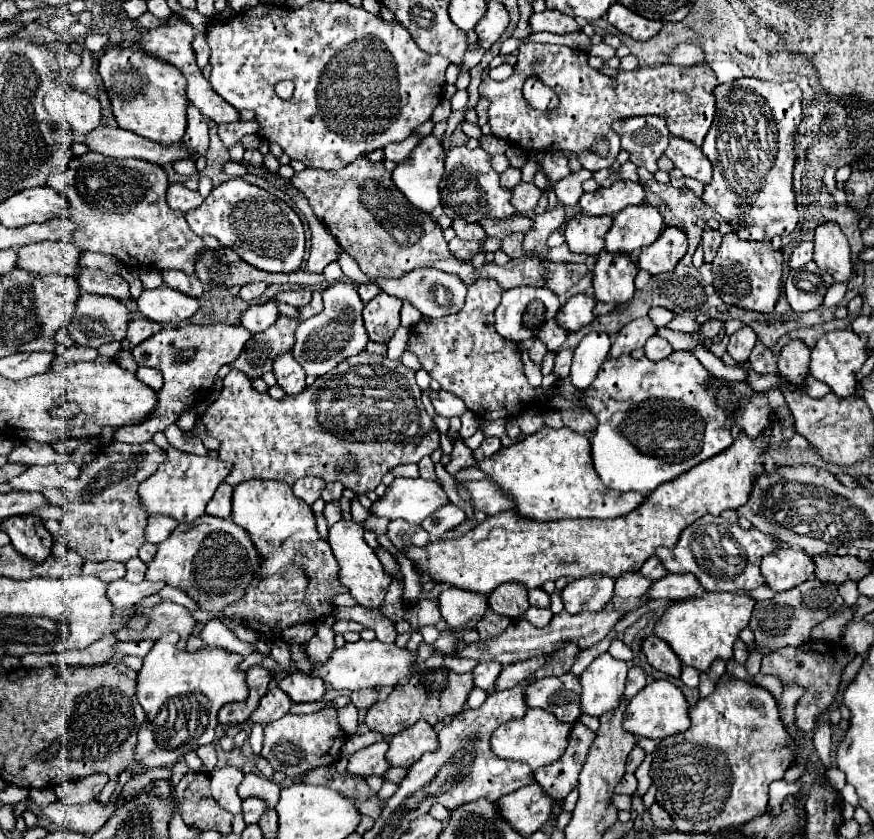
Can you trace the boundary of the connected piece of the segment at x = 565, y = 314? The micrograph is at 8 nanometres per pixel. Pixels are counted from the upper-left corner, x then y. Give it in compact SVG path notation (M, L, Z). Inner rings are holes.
M579 293L575 297L571 297L557 313L557 323L565 329L565 331L579 331L581 327L585 327L587 323L591 323L593 317L593 307L595 307L595 299Z

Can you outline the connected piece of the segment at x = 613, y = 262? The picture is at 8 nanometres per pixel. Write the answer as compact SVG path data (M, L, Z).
M601 251L593 267L595 299L615 305L629 303L635 295L635 275L637 265L631 255L617 253L617 257L613 257Z

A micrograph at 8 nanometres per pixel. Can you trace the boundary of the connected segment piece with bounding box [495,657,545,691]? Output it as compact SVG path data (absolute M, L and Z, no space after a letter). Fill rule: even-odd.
M539 657L539 659L527 659L527 661L517 661L513 665L505 665L495 681L495 691L503 691L503 689L511 689L513 685L519 685L525 677L529 677L529 673L537 671L543 663L545 659Z

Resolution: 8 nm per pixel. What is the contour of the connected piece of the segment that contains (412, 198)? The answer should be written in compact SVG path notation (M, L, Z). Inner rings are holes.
M427 135L421 139L421 145L413 149L413 153L397 165L393 171L393 183L395 187L405 195L405 199L419 211L423 213L433 213L433 209L439 205L439 181L443 177L443 161L445 161L445 151L441 147L441 141L435 139L433 135Z

